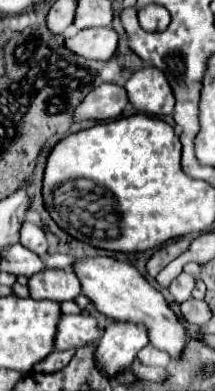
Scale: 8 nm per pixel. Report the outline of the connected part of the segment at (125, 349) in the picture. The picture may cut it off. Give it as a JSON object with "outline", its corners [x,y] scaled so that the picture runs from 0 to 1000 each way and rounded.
{"outline":[[[516,824],[488,834],[488,854],[460,875],[442,931],[498,957],[553,957],[591,946],[637,900],[693,880],[693,859],[674,834],[637,824]]]}

